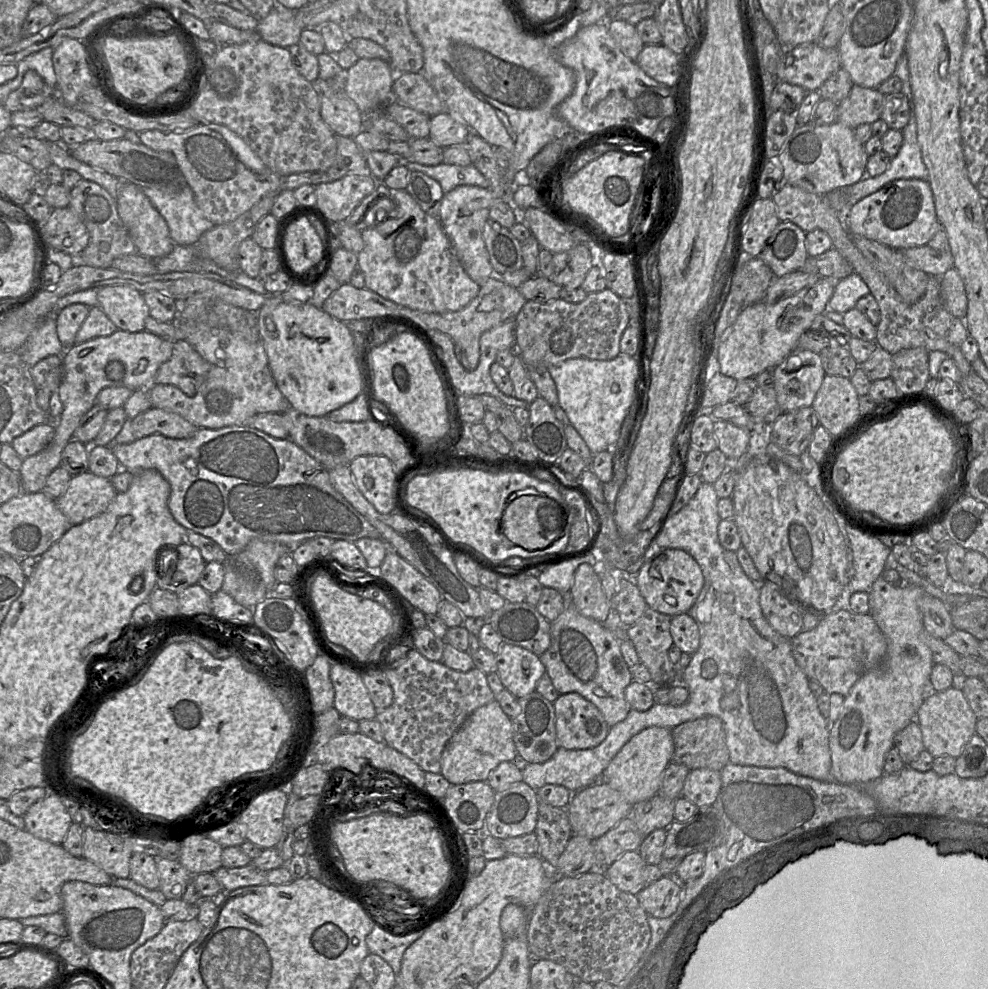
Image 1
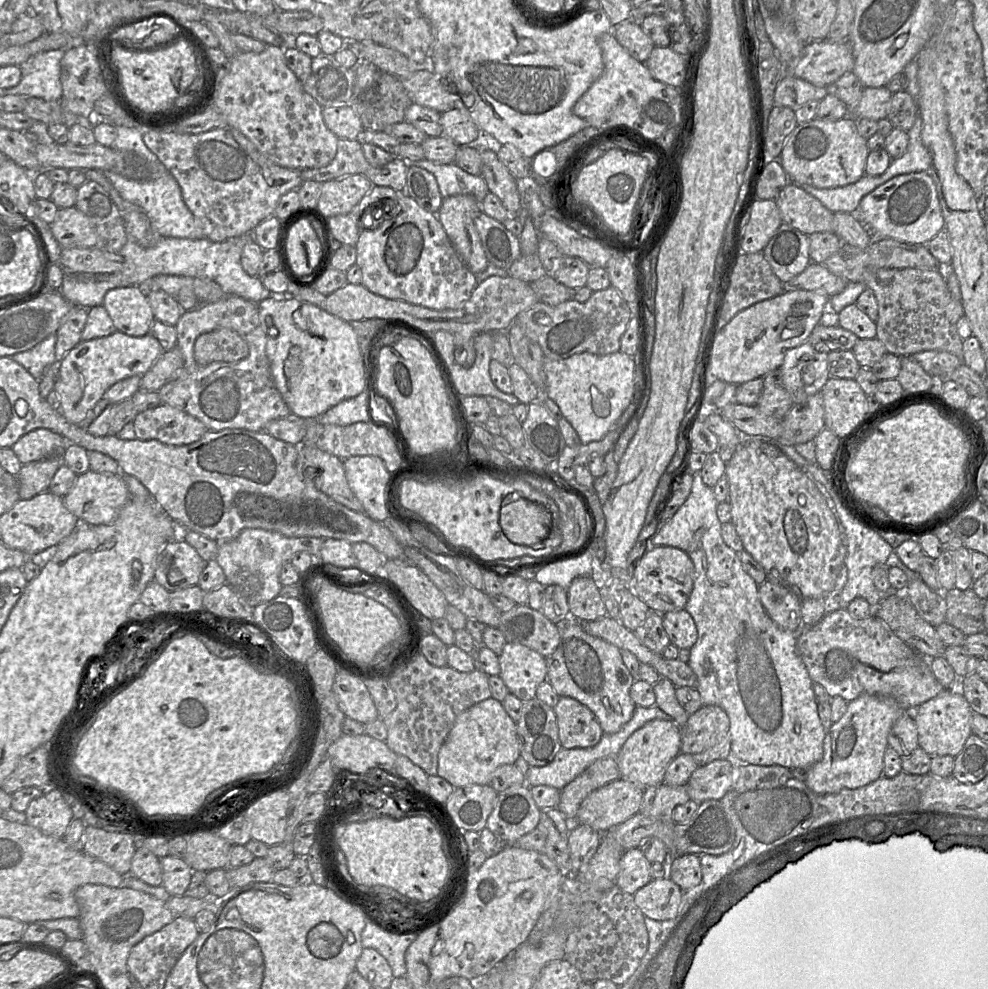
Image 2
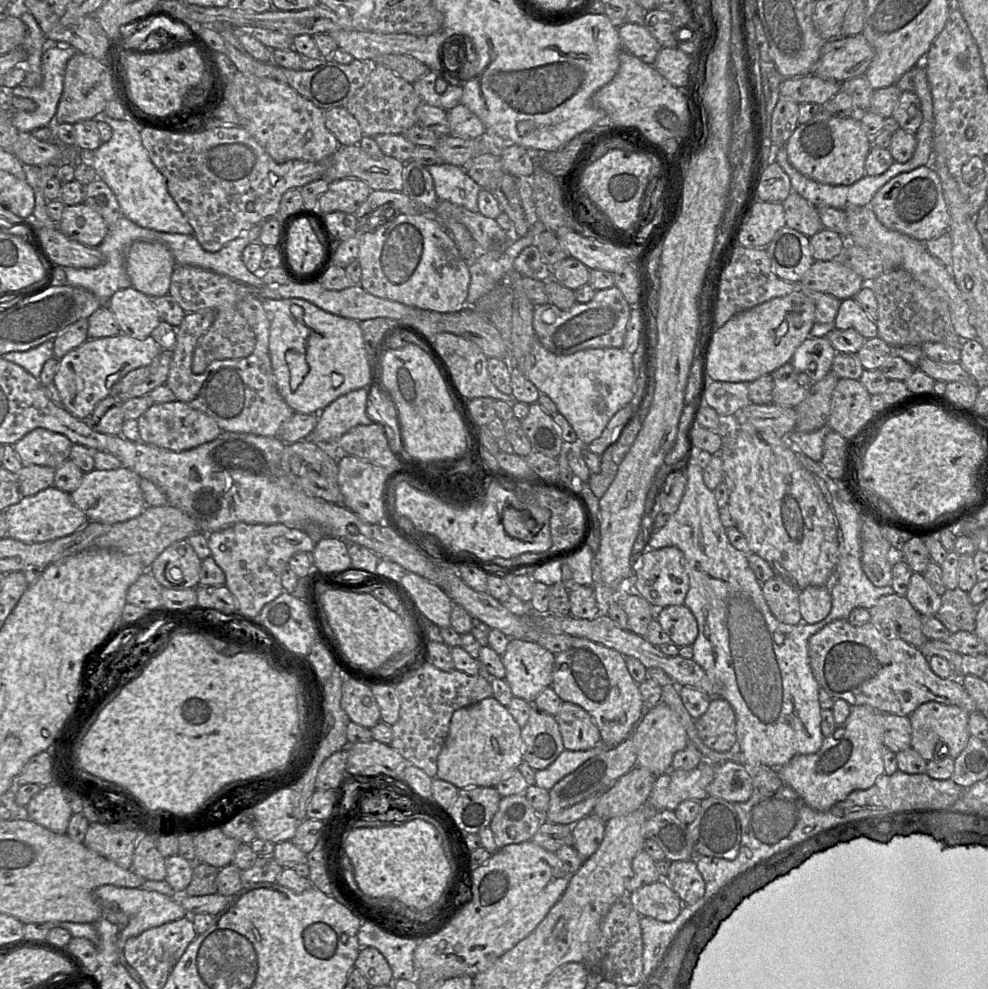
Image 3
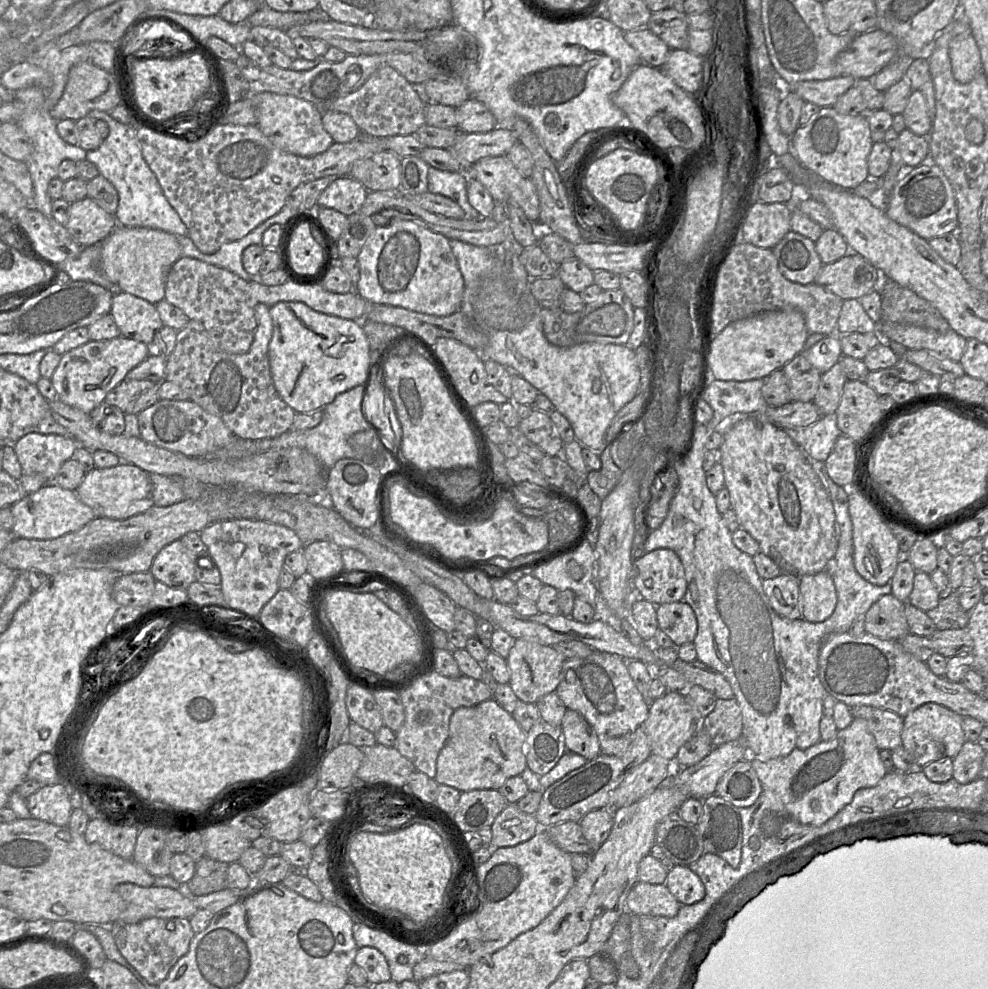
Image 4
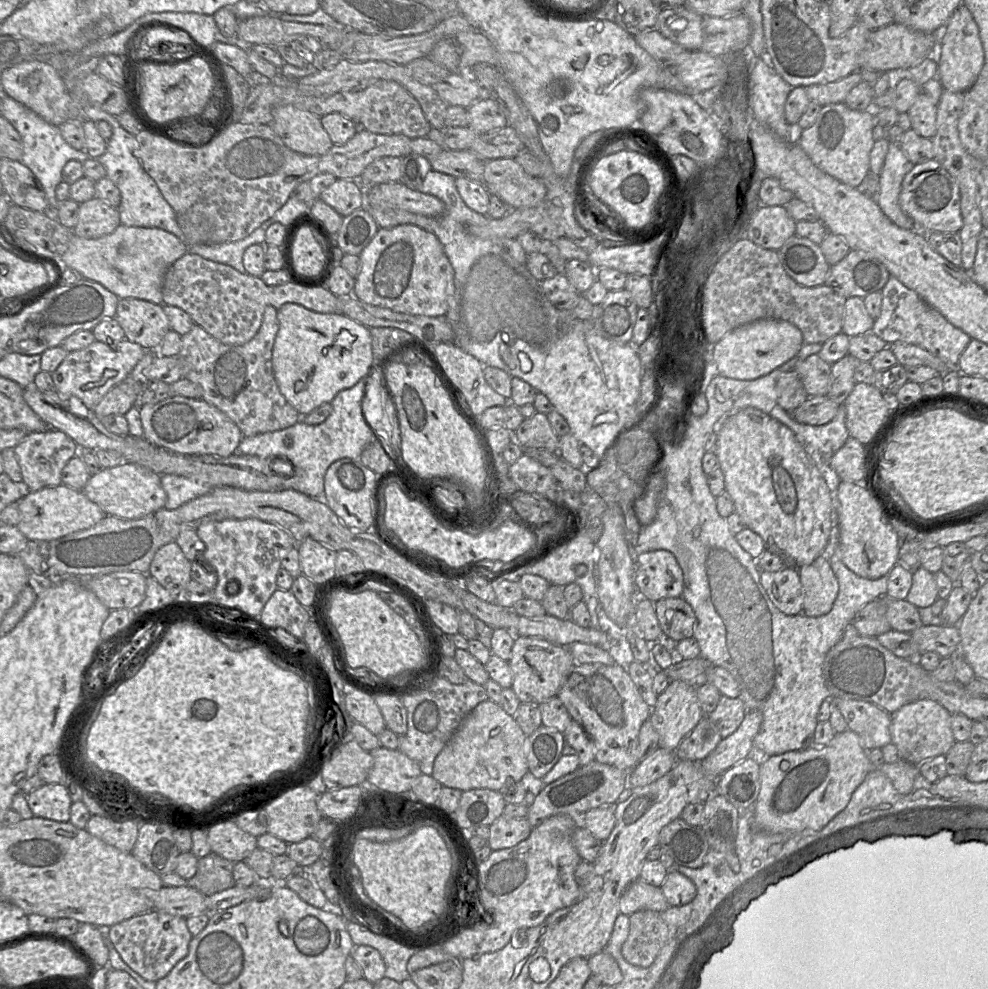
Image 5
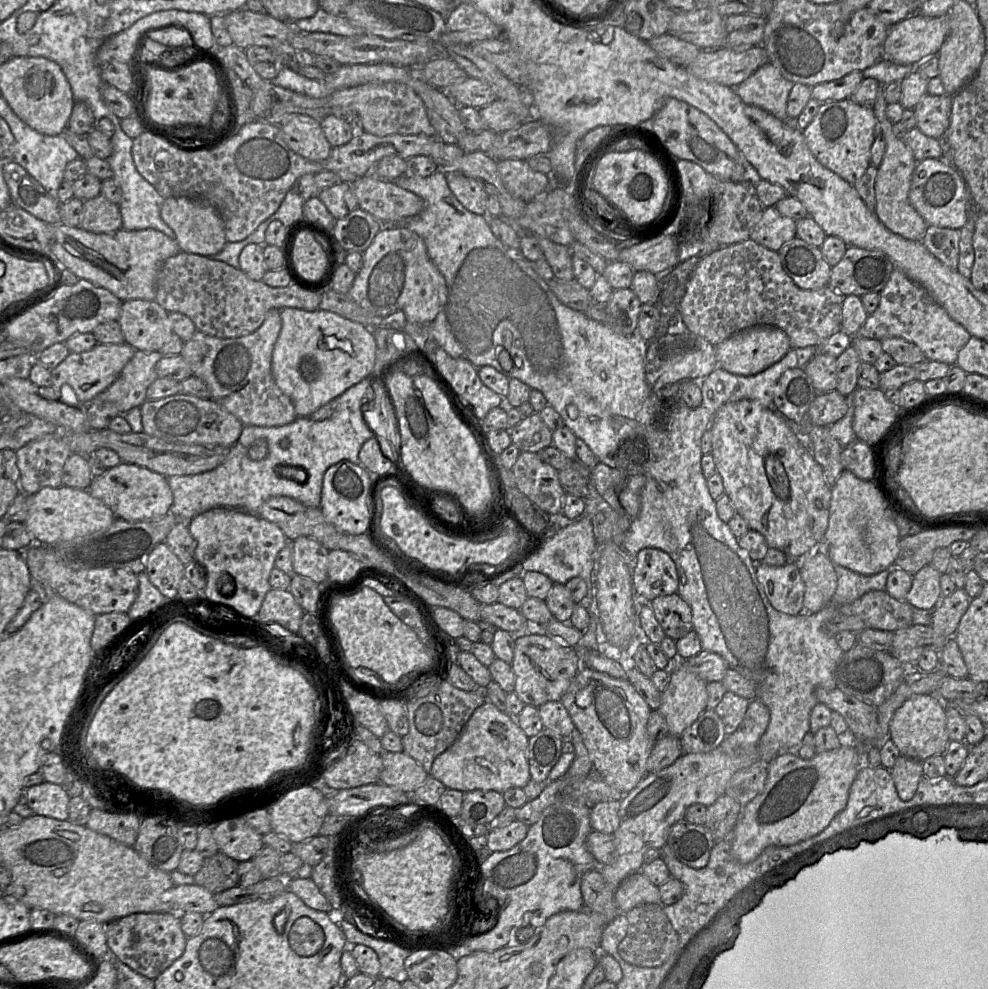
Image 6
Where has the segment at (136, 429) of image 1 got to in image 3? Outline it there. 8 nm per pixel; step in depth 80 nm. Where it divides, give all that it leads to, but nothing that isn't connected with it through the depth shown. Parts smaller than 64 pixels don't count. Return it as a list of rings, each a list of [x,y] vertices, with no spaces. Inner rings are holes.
[[[177,400],[151,405],[137,422],[140,441],[175,452],[190,450],[210,442],[222,432],[213,418]]]

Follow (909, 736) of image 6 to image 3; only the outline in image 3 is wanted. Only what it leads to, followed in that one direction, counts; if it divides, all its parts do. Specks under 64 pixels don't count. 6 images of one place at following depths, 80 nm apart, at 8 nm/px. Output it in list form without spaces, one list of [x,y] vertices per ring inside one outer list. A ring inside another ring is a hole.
[[[936,701],[921,704],[908,717],[912,727],[911,748],[927,762],[957,758],[966,747],[970,737],[968,729],[970,713],[957,706],[945,705]]]

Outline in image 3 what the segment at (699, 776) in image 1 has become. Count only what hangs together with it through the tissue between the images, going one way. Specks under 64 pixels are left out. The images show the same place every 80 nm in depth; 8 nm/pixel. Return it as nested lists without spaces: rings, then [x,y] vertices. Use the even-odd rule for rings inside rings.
[[[729,760],[716,766],[714,779],[708,786],[708,796],[737,803],[749,800],[752,792],[752,778],[743,764]]]

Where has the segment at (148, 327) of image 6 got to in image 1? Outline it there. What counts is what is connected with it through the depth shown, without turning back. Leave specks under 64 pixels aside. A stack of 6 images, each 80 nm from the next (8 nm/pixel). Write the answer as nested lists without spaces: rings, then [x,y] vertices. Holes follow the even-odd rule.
[[[125,285],[100,287],[97,299],[98,306],[119,330],[136,333],[145,329],[149,308],[143,294],[135,288]]]

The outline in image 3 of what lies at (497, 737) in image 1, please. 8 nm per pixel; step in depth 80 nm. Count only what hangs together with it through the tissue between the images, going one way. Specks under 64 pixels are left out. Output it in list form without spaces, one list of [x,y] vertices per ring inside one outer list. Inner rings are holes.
[[[494,697],[456,710],[437,758],[436,777],[458,789],[496,787],[523,762],[521,728],[508,709]]]

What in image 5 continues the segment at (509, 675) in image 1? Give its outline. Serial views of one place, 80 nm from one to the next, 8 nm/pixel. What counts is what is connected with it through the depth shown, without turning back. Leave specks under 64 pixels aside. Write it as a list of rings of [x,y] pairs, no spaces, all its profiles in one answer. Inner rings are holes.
[[[515,635],[508,664],[512,671],[512,690],[521,703],[537,704],[557,696],[566,682],[575,660],[569,648],[542,638]]]

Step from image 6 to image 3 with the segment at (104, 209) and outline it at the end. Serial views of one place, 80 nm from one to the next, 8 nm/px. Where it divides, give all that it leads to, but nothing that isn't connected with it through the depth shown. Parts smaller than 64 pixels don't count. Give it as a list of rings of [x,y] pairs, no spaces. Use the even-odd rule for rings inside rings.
[[[84,203],[66,206],[57,227],[66,237],[88,247],[98,247],[109,230],[102,216]]]

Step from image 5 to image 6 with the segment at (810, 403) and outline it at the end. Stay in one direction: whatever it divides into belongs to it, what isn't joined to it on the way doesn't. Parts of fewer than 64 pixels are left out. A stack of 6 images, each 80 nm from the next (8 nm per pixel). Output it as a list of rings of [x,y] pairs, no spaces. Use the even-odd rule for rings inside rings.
[[[833,390],[827,393],[818,393],[809,407],[808,415],[816,425],[831,426],[843,418],[847,411],[846,396]]]

